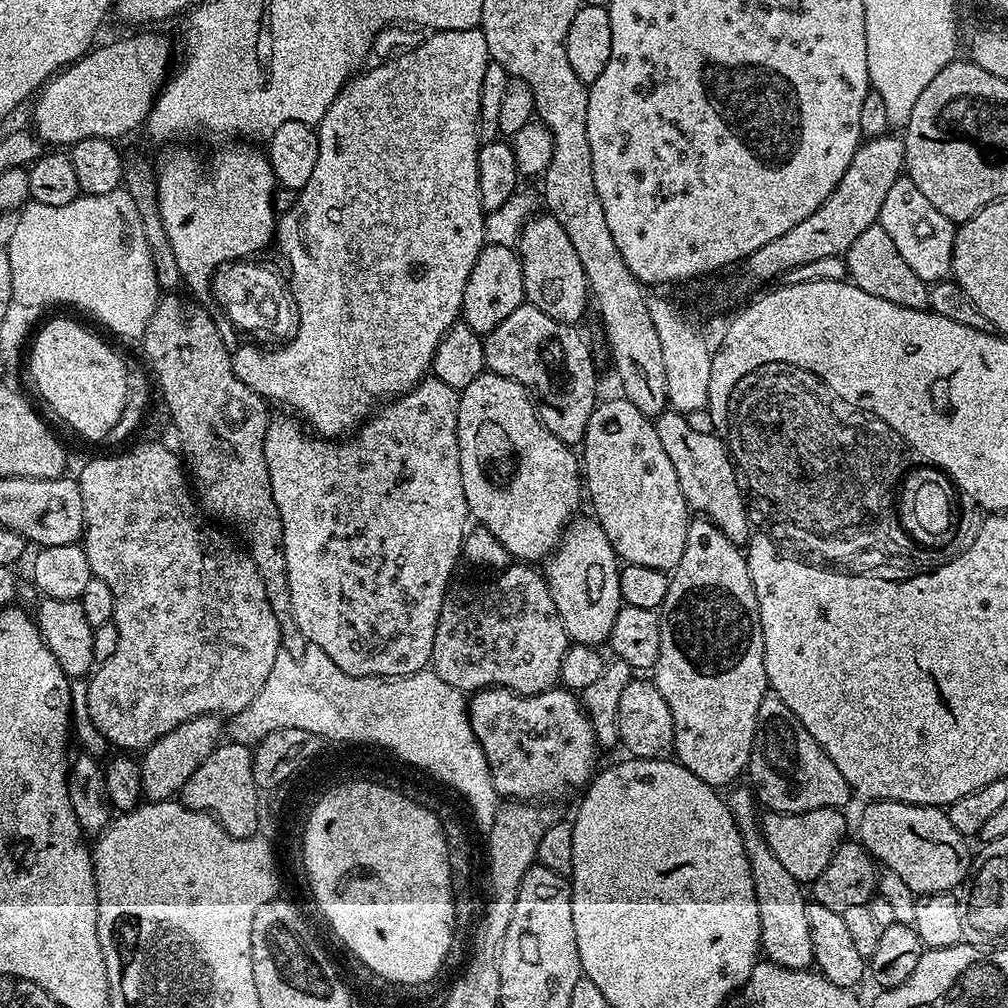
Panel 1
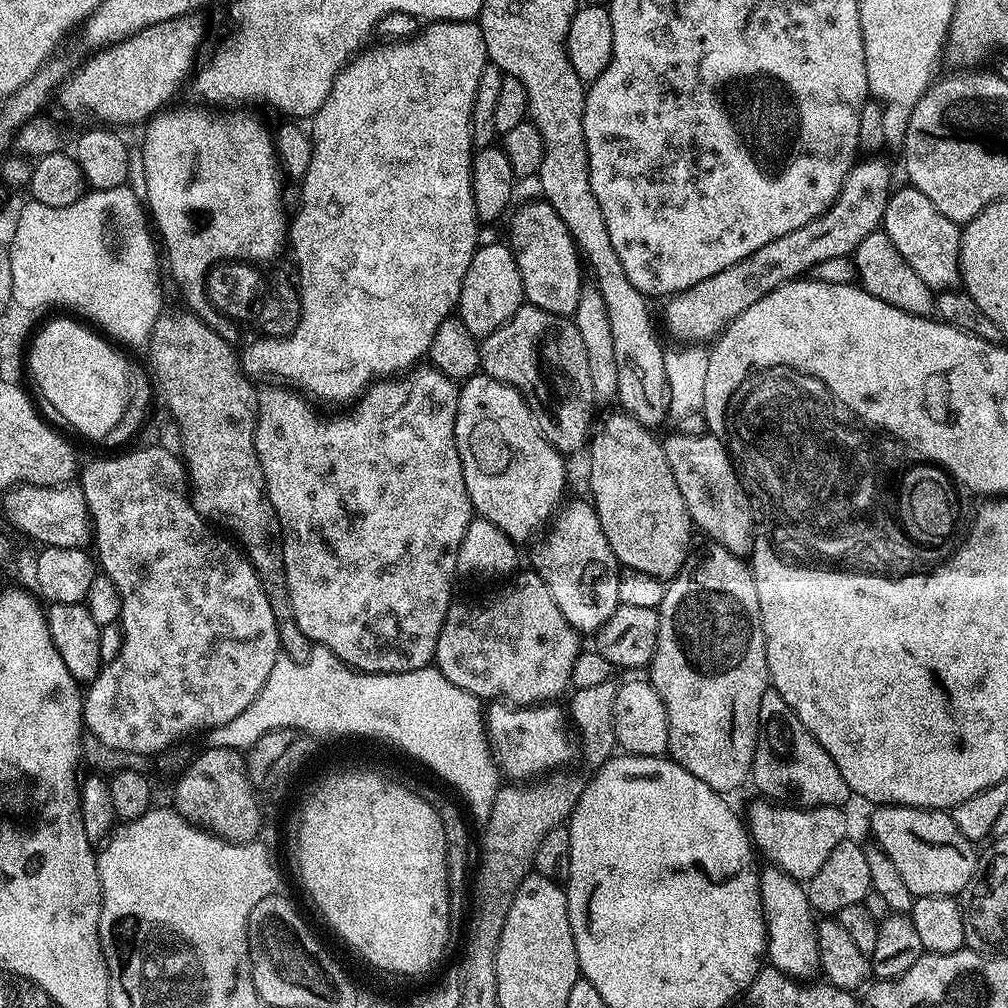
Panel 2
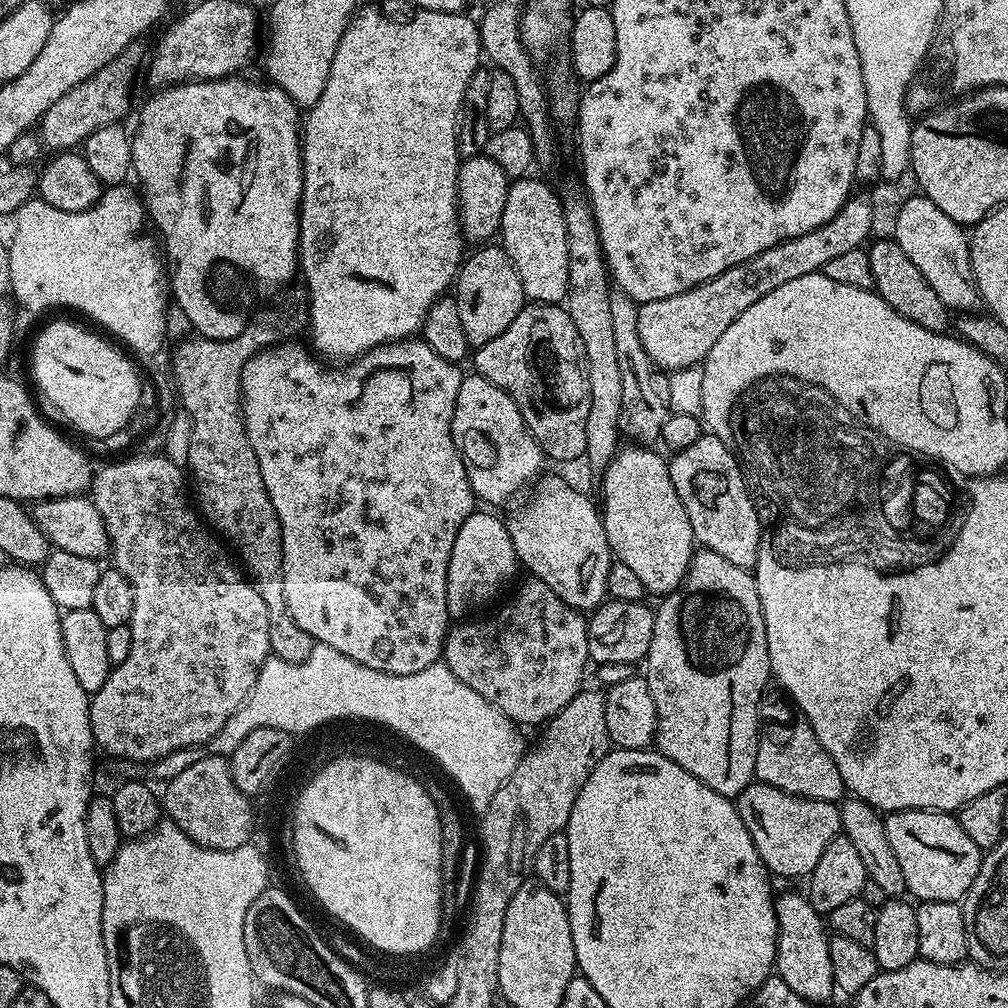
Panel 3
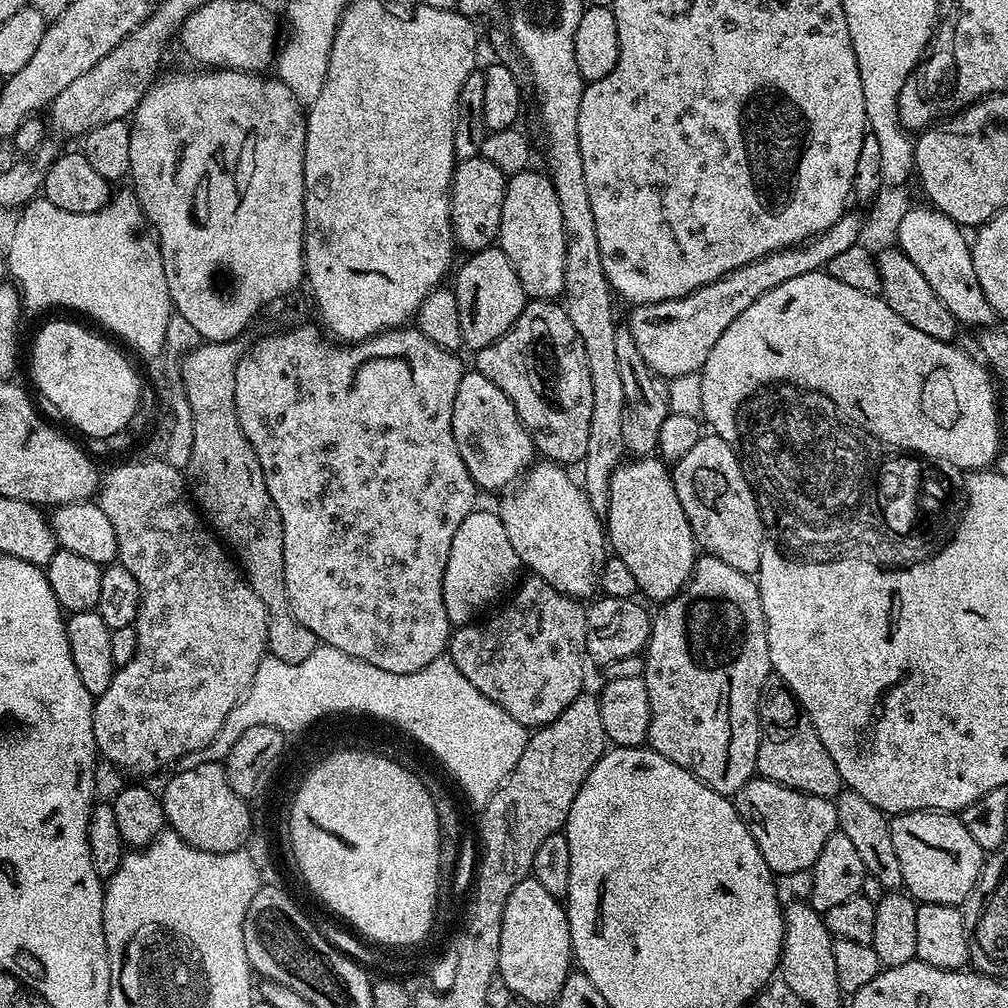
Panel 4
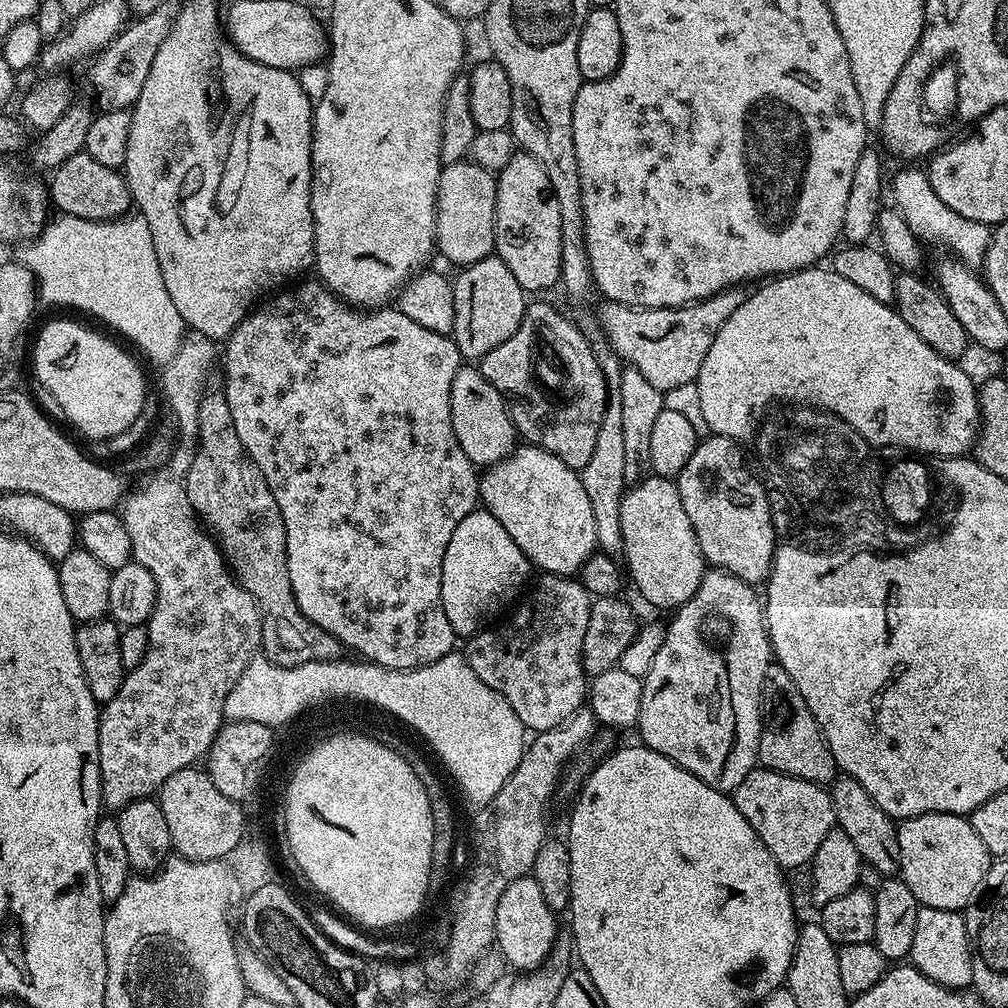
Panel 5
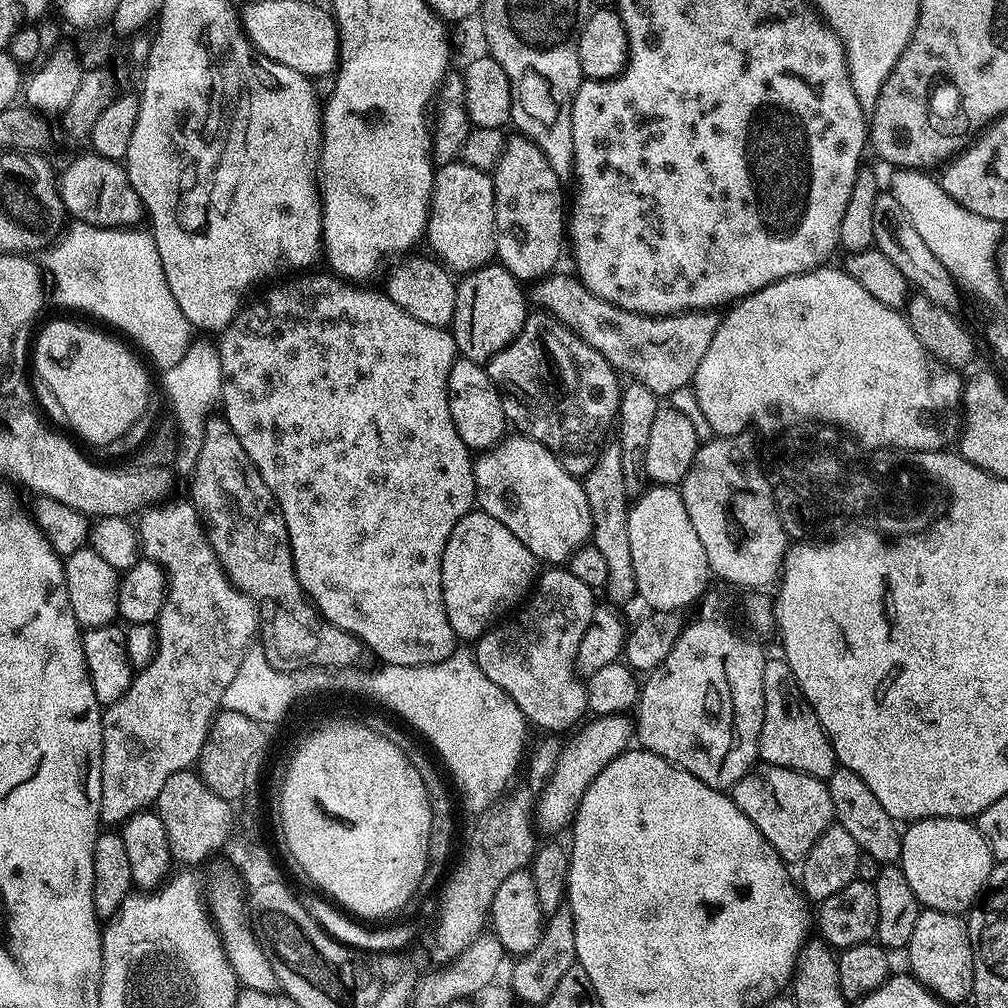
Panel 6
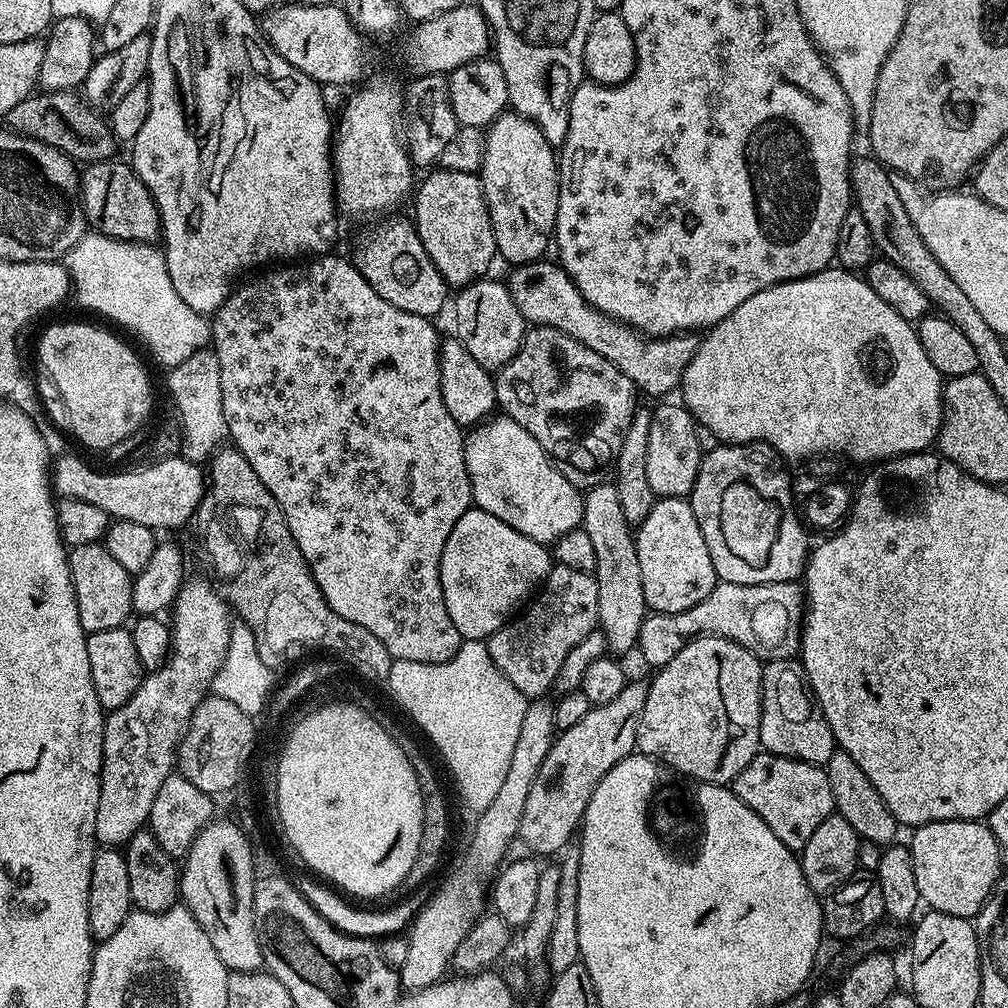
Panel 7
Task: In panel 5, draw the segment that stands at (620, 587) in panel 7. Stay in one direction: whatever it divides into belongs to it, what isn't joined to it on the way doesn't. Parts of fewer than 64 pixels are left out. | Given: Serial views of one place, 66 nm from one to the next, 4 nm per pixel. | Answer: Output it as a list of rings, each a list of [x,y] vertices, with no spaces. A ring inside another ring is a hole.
[[[619,395],[608,397],[608,409],[604,411],[602,422],[598,426],[598,442],[594,442],[594,454],[578,475],[582,482],[582,490],[586,490],[586,498],[590,498],[590,510],[594,510],[594,530],[596,531],[596,547],[613,558],[619,557],[624,550],[622,542],[622,518],[620,507],[626,491],[626,453],[622,439],[622,402]]]

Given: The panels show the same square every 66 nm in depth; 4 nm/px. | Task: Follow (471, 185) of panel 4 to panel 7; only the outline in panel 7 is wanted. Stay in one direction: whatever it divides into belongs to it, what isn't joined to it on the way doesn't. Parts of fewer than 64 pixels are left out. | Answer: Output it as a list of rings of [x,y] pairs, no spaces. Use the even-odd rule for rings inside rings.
[[[449,168],[439,170],[440,172],[436,171],[429,171],[425,175],[429,176],[421,184],[419,181],[414,192],[416,233],[422,246],[426,246],[426,254],[430,254],[434,266],[440,271],[446,283],[450,286],[472,284],[487,273],[484,271],[491,266],[492,259],[497,259],[498,256],[494,230],[488,213],[488,203],[484,197],[484,187],[480,185],[480,177],[477,173],[462,174]]]

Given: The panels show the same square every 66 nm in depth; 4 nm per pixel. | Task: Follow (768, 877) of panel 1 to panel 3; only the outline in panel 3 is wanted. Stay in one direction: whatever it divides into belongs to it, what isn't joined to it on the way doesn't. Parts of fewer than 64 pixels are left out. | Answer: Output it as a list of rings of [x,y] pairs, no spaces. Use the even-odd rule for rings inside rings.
[[[784,892],[775,897],[776,909],[776,963],[775,975],[780,977],[794,994],[798,994],[803,1000],[815,1002],[815,1000],[828,1000],[834,993],[832,983],[832,967],[830,966],[830,939],[826,920],[821,913],[814,910],[807,895],[796,892]]]

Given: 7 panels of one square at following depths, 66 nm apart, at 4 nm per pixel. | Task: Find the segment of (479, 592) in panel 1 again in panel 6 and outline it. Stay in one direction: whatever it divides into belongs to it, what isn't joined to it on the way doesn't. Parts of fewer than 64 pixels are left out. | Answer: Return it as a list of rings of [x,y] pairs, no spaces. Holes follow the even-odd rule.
[[[552,566],[544,571],[539,573],[534,591],[527,597],[526,603],[515,613],[516,620],[489,628],[475,641],[474,655],[482,674],[486,674],[494,686],[502,689],[516,703],[529,725],[537,724],[548,732],[564,732],[567,728],[575,729],[589,715],[588,690],[585,681],[577,678],[574,665],[578,642],[582,642],[582,634],[586,626],[590,626],[590,618],[598,606],[598,600],[592,597],[595,596],[594,590],[586,586],[582,578],[574,578],[567,567]]]

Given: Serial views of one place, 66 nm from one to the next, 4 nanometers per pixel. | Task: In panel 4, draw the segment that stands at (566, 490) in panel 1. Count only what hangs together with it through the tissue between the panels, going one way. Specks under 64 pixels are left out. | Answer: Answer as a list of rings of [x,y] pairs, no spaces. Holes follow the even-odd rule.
[[[465,371],[458,382],[452,429],[454,442],[458,442],[458,450],[462,454],[462,462],[466,462],[470,478],[476,483],[477,489],[484,491],[485,488],[488,492],[495,488],[507,489],[533,463],[532,433],[518,418],[510,398],[506,398],[506,394],[502,394],[502,390],[498,390],[498,386],[494,386],[494,382],[490,382],[490,378],[481,372]]]

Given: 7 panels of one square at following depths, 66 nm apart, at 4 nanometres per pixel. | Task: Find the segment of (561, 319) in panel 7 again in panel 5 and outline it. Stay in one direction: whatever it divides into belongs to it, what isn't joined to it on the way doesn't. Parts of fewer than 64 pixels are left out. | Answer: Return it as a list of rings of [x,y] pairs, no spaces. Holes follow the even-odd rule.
[[[735,287],[682,308],[634,308],[630,304],[604,302],[600,308],[600,328],[608,335],[607,347],[625,365],[636,368],[650,386],[665,393],[695,381],[718,330],[722,330],[722,322],[742,306],[744,298],[745,293]]]

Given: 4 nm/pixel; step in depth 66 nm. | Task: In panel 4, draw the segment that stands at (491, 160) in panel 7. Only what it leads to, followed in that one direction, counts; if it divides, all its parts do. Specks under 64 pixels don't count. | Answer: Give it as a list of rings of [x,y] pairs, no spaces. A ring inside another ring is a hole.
[[[525,170],[507,177],[504,185],[504,201],[500,207],[498,247],[504,251],[506,258],[510,258],[510,266],[514,266],[522,282],[525,297],[534,300],[556,300],[564,290],[568,236],[562,226],[562,206],[558,206],[558,194],[552,185],[551,175],[539,176],[532,171]]]

